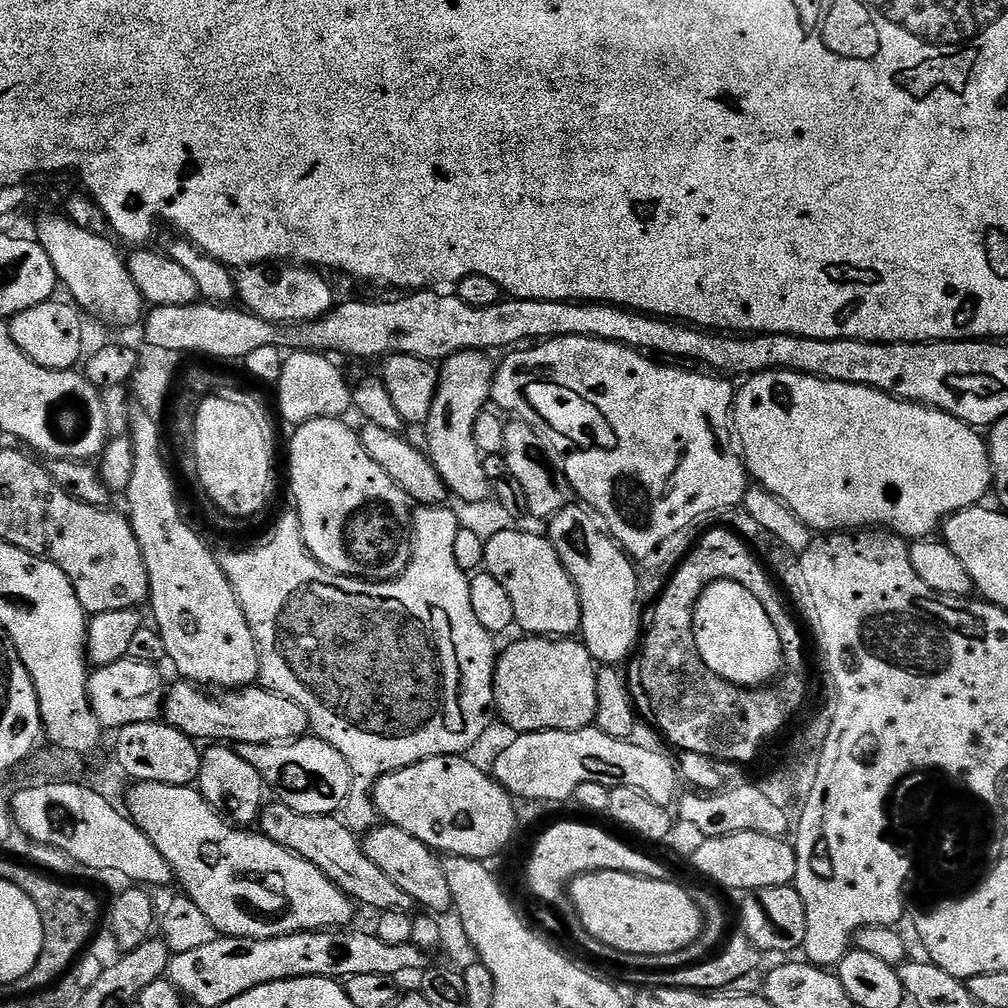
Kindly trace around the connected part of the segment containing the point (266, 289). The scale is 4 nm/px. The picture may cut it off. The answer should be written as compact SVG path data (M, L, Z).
M291 262L279 266L253 266L236 276L236 290L241 305L252 315L277 326L299 326L322 320L334 308L332 288L319 271Z

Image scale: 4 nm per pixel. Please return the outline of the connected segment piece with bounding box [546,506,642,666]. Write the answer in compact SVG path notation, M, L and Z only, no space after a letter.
M579 507L563 508L558 515L552 517L547 525L547 528L549 528L546 529L546 535L552 541L562 566L566 566L566 570L580 595L579 635L582 637L586 650L590 650L590 654L597 665L620 666L623 665L623 660L631 654L632 647L634 647L634 652L642 636L642 620L640 624L639 618L636 617L636 603L641 603L642 600L638 569L635 568L637 565L633 563L628 553L605 531L601 521L587 507Z

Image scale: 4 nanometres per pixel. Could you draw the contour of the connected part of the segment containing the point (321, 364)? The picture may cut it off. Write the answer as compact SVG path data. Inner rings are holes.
M296 350L284 361L280 391L280 412L292 426L306 424L320 418L344 418L353 407L353 385L348 385L346 377L340 373L335 359L319 352Z

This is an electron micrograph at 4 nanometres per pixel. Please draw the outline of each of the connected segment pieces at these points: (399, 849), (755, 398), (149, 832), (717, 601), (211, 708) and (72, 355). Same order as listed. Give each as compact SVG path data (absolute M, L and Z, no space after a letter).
M384 822L367 833L362 843L366 858L370 858L374 866L379 866L396 885L402 886L402 890L406 890L421 909L432 914L453 911L452 891L444 877L441 857L421 840L398 826Z
M769 370L757 372L745 379L744 384L734 396L734 432L742 449L742 459L746 471L759 487L774 494L802 522L820 534L835 534L845 530L868 530L879 526L891 530L897 536L903 536L909 542L922 540L933 535L932 532L941 527L949 516L962 512L966 508L975 508L987 492L994 488L994 473L992 471L992 453L987 439L984 440L979 431L972 425L966 424L946 414L937 408L929 408L926 404L913 404L911 400L897 400L877 388L867 388L864 384L847 384L823 380L817 376L807 376L805 372L791 370Z
M136 782L128 792L127 815L158 846L158 854L170 862L183 895L188 896L210 918L217 933L246 938L274 938L299 932L340 930L352 920L353 901L326 878L318 866L298 854L270 842L262 834L233 826L204 801L195 787L170 786L158 782Z
M723 578L713 579L707 584L698 598L696 608L692 612L692 626L690 633L694 641L694 651L714 674L718 674L724 680L729 680L732 684L739 684L740 687L749 690L759 689L761 686L768 686L772 679L779 674L780 668L786 664L786 645L782 639L782 634L774 626L771 611L746 586L742 586L733 580Z
M179 682L167 689L166 720L173 728L203 742L231 742L241 744L275 744L291 742L309 731L306 710L285 696L266 688L249 686L231 693L229 700L215 700L207 696L195 683Z
M53 298L42 306L34 306L30 310L24 310L22 314L8 320L10 338L14 338L18 350L22 350L22 354L26 354L26 358L38 362L38 366L59 372L75 369L79 365L76 363L79 362L80 355L82 355L81 360L85 355L85 317L75 303L67 303L63 304L60 298Z

